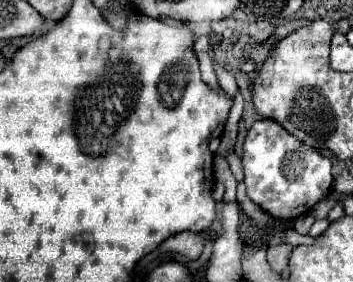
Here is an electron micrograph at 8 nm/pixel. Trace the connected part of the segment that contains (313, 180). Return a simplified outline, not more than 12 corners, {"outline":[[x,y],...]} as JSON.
{"outline":[[272,119],[244,139],[248,197],[296,219],[330,193],[332,161]]}

